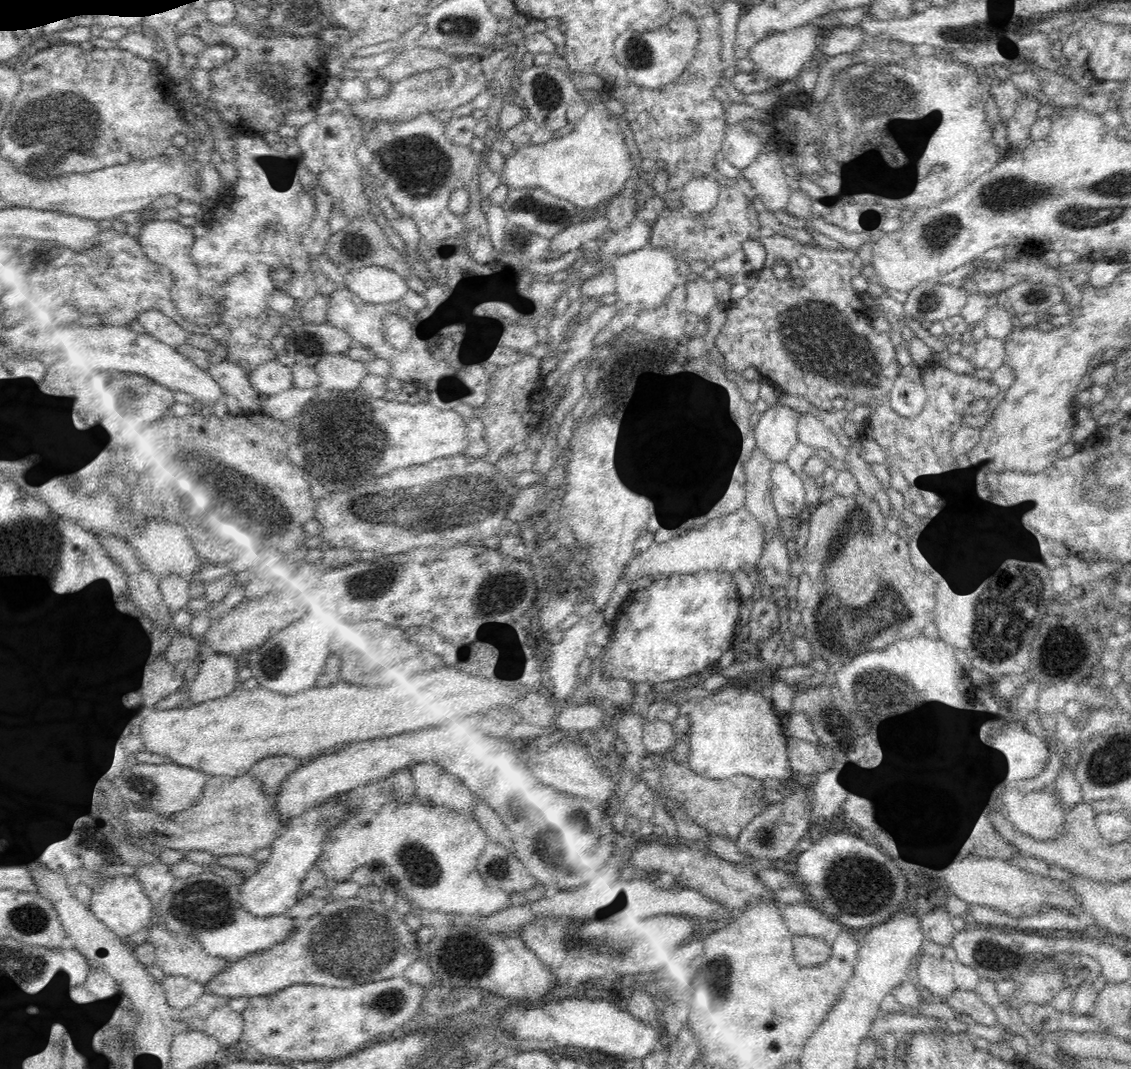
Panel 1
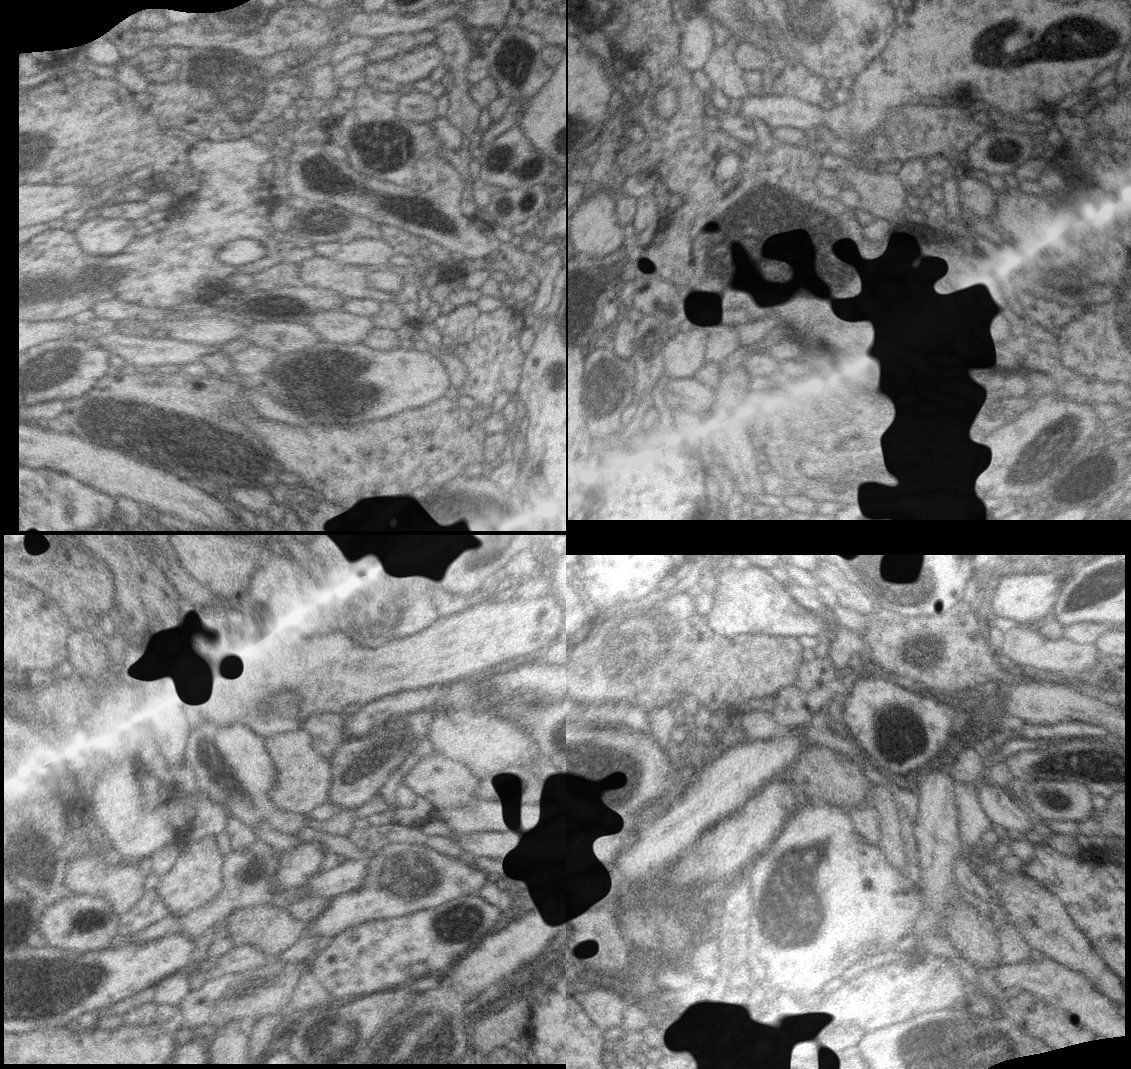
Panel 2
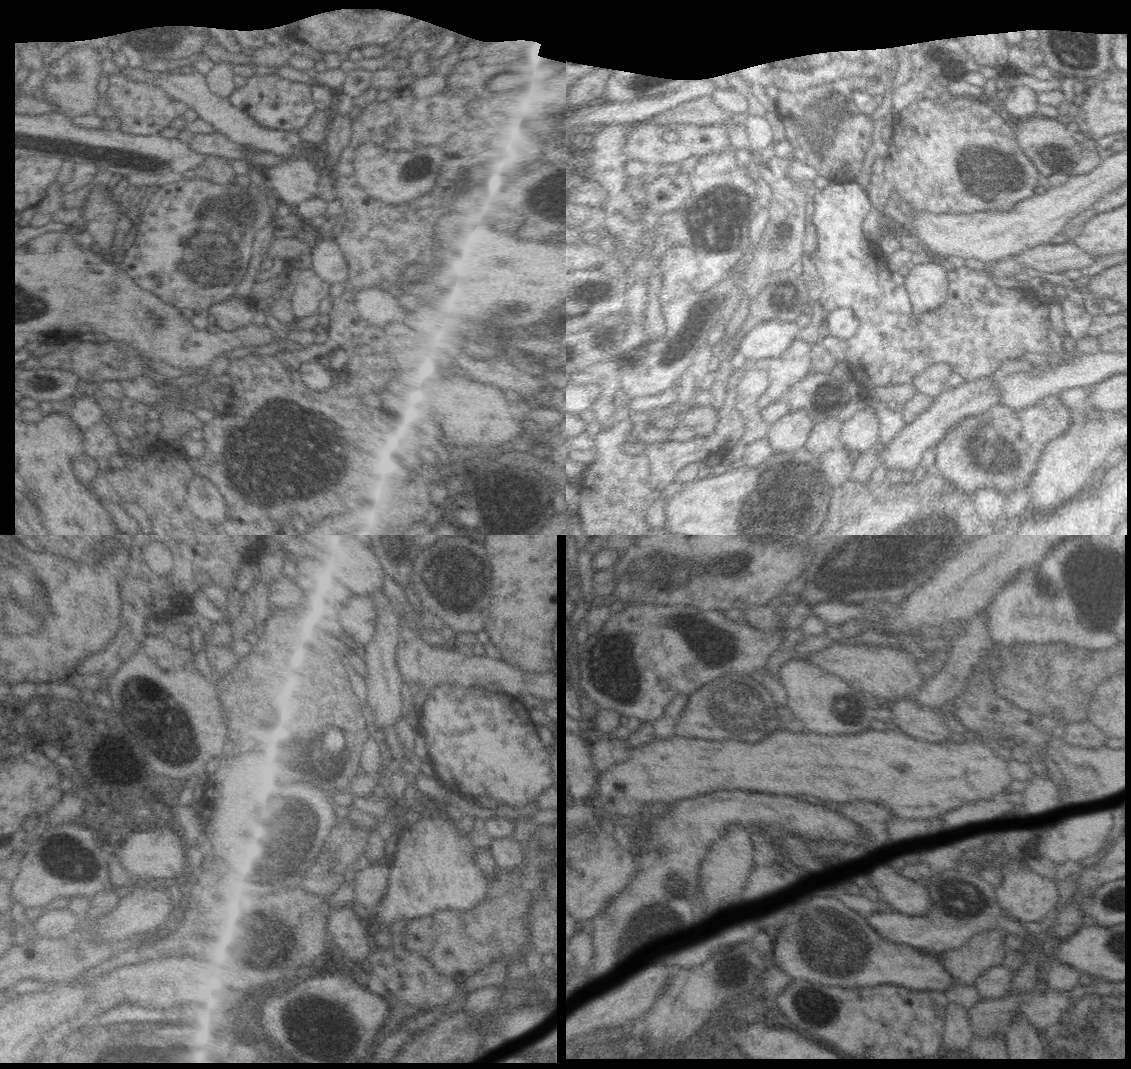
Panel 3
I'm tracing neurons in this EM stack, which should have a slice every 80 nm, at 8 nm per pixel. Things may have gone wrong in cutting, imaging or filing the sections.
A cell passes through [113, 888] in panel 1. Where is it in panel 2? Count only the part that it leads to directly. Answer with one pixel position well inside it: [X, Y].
[194, 880]

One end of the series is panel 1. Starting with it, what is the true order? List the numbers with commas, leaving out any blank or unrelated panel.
1, 3, 2

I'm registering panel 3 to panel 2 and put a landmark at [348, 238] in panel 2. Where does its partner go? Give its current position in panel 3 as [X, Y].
[772, 325]

